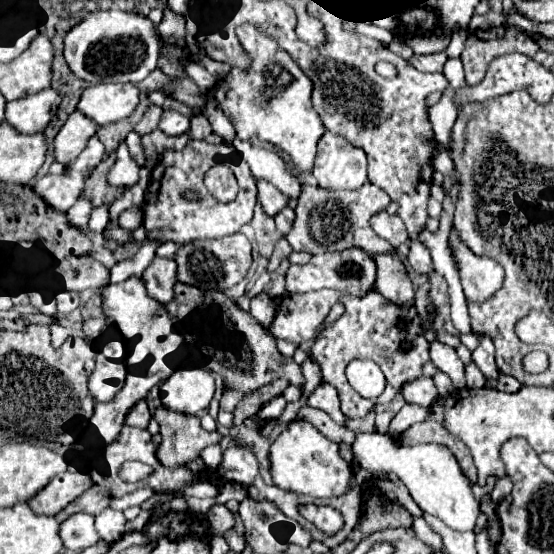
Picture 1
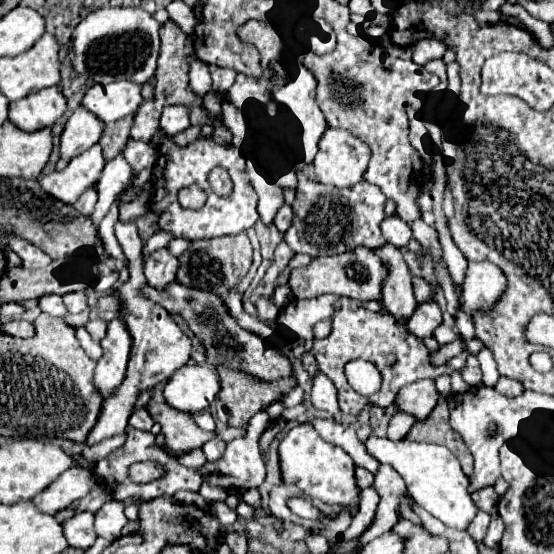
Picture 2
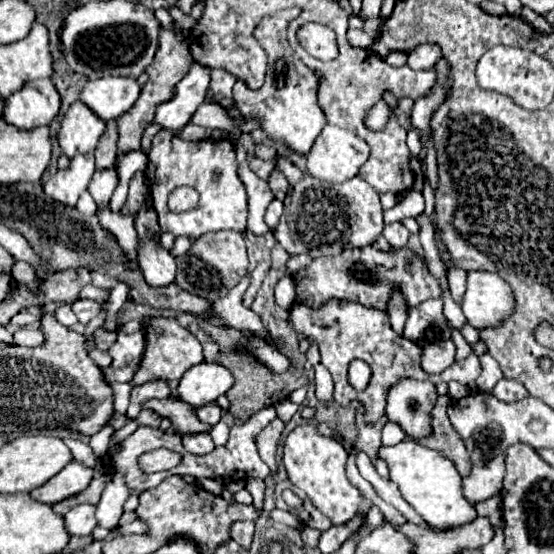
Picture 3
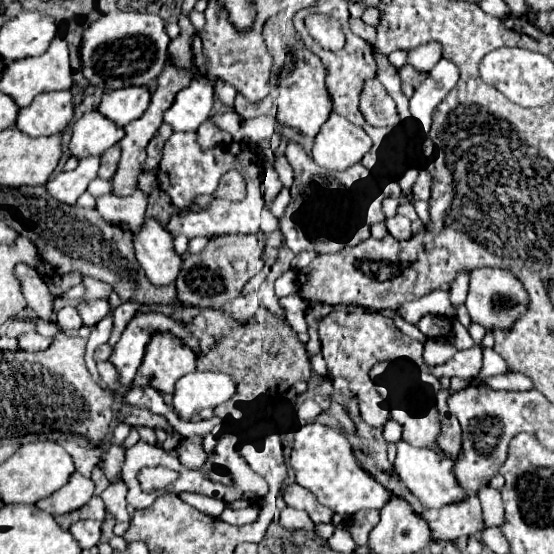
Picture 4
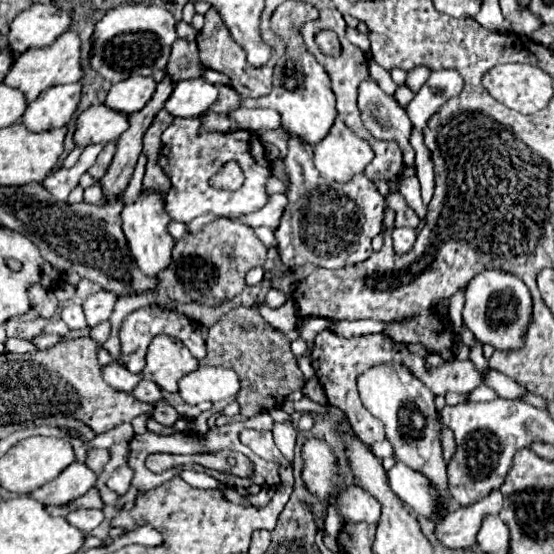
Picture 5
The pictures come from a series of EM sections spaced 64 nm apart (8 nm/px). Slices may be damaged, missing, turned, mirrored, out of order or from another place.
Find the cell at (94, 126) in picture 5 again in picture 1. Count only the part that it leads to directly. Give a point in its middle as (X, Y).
(73, 138)

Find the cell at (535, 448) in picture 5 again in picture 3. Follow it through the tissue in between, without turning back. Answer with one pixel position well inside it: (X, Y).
(553, 458)

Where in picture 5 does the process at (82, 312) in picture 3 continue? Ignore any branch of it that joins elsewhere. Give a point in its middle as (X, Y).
(98, 308)

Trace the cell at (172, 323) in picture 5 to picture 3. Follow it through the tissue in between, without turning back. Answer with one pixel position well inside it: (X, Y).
(130, 347)

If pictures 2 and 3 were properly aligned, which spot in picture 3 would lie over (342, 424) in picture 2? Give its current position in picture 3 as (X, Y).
(338, 423)

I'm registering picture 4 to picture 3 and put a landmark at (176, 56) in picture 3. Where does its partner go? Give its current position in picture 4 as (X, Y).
(179, 66)

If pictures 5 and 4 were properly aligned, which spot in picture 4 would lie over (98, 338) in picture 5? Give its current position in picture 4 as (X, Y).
(100, 340)

